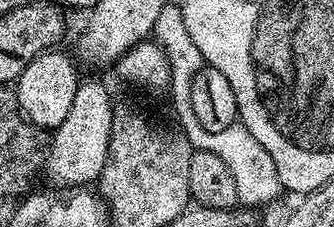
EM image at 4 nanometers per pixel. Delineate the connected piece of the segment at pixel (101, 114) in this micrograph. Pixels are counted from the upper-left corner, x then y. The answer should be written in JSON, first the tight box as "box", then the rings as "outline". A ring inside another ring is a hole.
{"box":[45,80,114,187],"outline":[[[80,80],[73,107],[69,107],[69,115],[65,115],[65,123],[58,125],[49,137],[45,177],[47,173],[48,179],[55,184],[52,186],[87,187],[98,182],[105,167],[114,113],[113,100],[101,82]]]}

